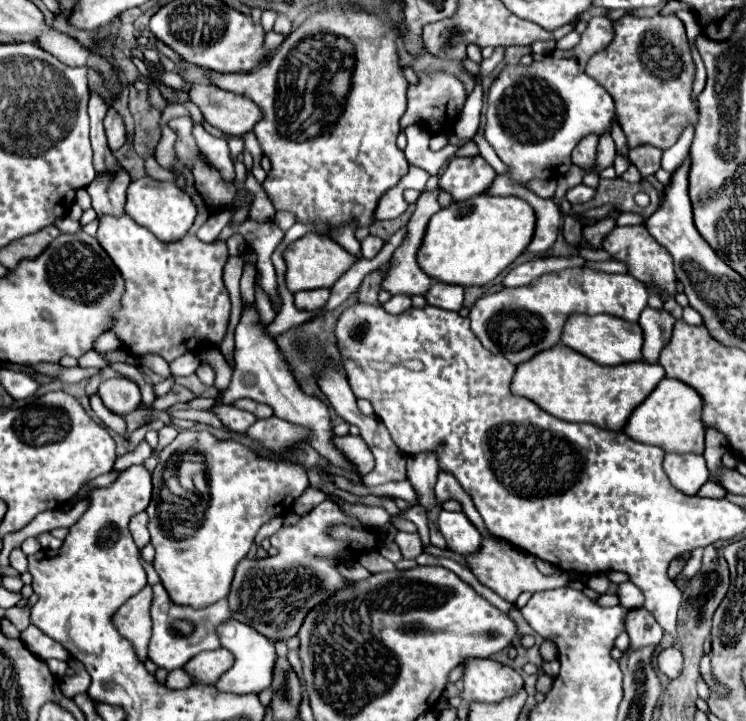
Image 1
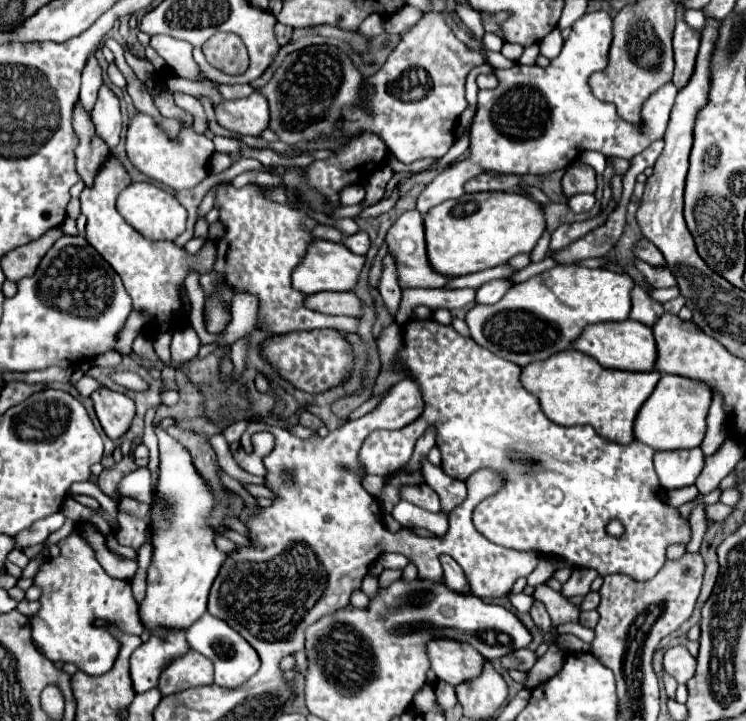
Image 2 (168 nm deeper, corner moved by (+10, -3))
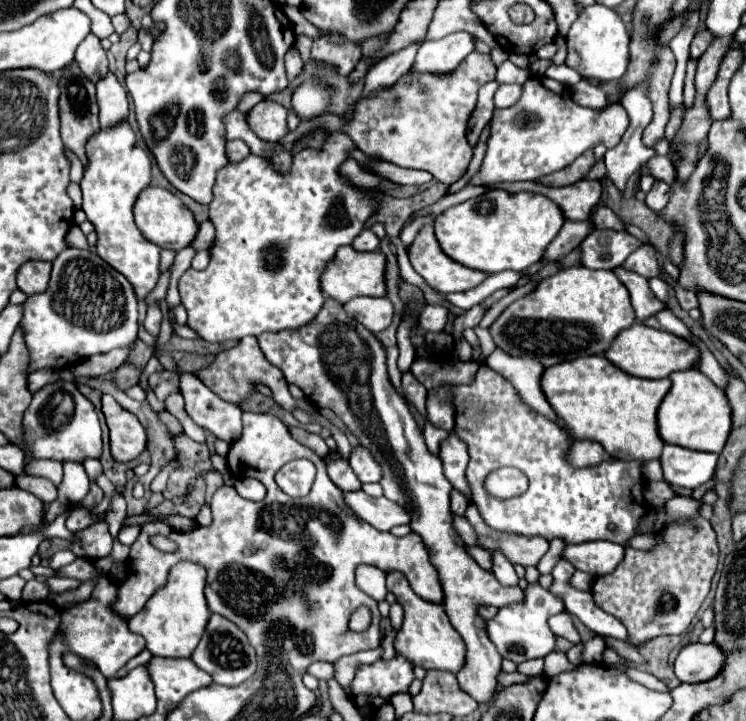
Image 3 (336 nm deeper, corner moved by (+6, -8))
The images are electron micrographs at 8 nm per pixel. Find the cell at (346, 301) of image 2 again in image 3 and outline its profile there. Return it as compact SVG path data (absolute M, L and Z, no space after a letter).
M354 298L346 306L346 314L354 316L360 324L370 328L374 334L388 328L394 318L394 306L388 298Z

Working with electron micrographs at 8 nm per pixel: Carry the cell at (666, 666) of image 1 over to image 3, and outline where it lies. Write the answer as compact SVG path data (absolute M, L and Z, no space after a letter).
M692 642L684 646L674 662L680 682L706 682L718 676L726 664L726 652L718 644Z

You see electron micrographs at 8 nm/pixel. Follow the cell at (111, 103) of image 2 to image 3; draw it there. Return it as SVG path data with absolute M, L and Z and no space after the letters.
M108 72L104 78L96 82L98 88L98 104L100 104L100 126L108 128L116 124L122 116L128 116L128 100L126 90L120 86L114 72Z

